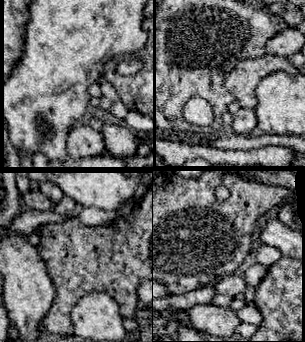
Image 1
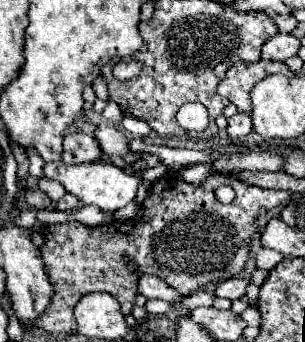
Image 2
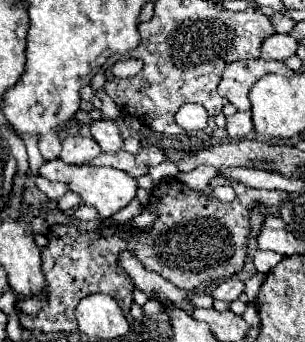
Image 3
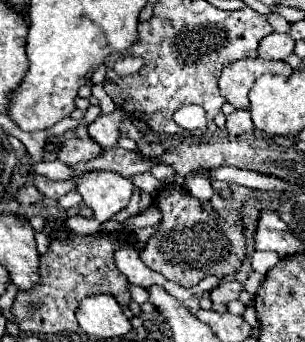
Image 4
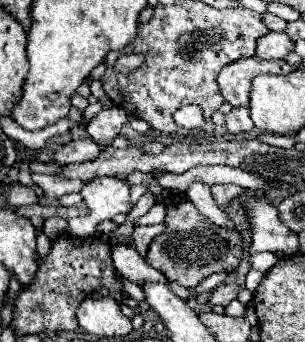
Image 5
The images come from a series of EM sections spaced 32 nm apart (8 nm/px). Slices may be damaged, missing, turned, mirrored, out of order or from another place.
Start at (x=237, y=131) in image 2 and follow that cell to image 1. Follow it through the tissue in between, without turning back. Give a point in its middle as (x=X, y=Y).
(x=244, y=121)

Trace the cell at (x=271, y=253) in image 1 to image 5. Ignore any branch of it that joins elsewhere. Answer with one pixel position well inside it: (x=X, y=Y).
(x=264, y=262)

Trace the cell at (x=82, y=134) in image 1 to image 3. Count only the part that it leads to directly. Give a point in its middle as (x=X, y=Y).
(x=76, y=150)

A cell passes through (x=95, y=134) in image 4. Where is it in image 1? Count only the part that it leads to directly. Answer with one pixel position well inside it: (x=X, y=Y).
(x=120, y=141)

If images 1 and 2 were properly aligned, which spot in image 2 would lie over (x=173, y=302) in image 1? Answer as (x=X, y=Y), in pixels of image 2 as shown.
(x=177, y=304)

